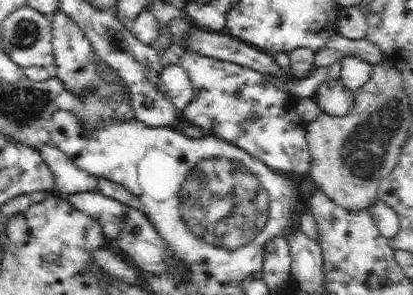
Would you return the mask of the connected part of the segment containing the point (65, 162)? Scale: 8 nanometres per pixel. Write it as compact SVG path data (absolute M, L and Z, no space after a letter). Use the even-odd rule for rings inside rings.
M46 143L38 151L54 174L56 191L69 194L98 190L98 177L78 169L78 166L65 153L62 153L58 146Z

